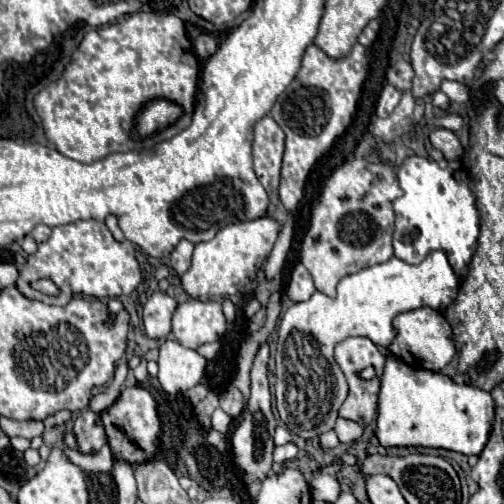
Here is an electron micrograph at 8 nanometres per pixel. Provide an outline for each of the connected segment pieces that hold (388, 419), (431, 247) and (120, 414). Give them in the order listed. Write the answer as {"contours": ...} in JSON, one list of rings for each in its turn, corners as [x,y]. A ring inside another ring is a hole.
{"contours":[[[[388,356],[378,398],[378,440],[382,446],[446,448],[466,456],[480,454],[488,442],[494,420],[494,400],[486,390],[456,384],[448,376],[410,368],[396,356]]],[[[408,156],[396,170],[398,176],[398,186],[402,188],[402,196],[392,202],[396,220],[394,220],[394,256],[408,262],[408,264],[420,264],[428,252],[442,250],[448,254],[450,264],[456,268],[458,276],[464,278],[468,272],[468,264],[476,252],[476,240],[478,240],[478,230],[480,230],[480,220],[478,220],[478,210],[474,202],[474,194],[468,188],[468,174],[464,172],[462,164],[456,162],[430,162],[430,158],[424,156]]],[[[130,386],[124,388],[118,400],[100,412],[98,424],[102,424],[108,446],[112,450],[112,456],[118,460],[124,460],[128,464],[144,464],[148,460],[156,458],[158,452],[158,436],[160,436],[160,420],[156,412],[156,400],[154,396],[142,388],[142,386]]]]}

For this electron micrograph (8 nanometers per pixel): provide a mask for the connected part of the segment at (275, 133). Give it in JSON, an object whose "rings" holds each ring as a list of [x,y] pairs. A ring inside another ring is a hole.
{"rings":[[[270,116],[256,122],[252,144],[254,172],[268,192],[278,190],[282,152],[284,152],[284,132],[280,130],[280,126]]]}

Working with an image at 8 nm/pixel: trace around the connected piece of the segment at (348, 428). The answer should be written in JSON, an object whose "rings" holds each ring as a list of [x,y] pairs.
{"rings":[[[338,418],[336,420],[336,426],[334,426],[334,432],[338,434],[338,438],[340,438],[342,444],[352,444],[354,440],[358,440],[362,436],[362,426],[358,426],[352,420]]]}

